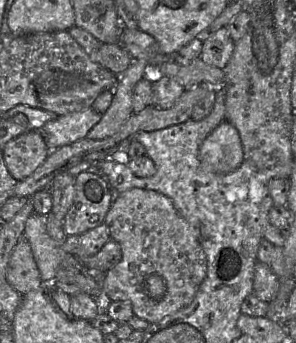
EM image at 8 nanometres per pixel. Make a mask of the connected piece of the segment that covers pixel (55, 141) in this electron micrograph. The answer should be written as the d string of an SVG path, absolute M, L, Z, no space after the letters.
M91 107L58 116L41 128L49 152L86 138L90 129L99 122L102 114Z

